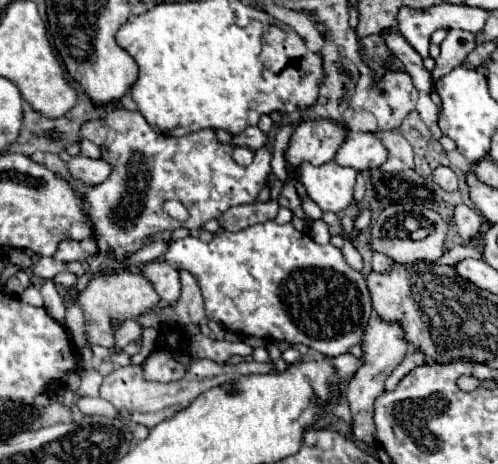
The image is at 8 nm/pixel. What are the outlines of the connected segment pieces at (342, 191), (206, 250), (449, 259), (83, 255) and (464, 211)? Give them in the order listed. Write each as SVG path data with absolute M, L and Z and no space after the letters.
M334 161L320 167L302 165L300 181L306 187L308 197L322 209L338 213L352 203L352 189L356 181L356 171L340 167Z
M266 221L236 233L216 233L210 241L190 235L184 239L170 239L164 259L196 275L206 303L206 317L238 335L304 343L326 357L336 357L362 341L368 319L372 317L372 299L364 275L346 263L338 247L332 243L318 245L310 235L296 231L292 223L278 225L276 221Z
M457 245L443 254L440 259L436 260L435 264L452 266L454 263L466 258L482 259L481 252L477 249L466 247L465 245Z
M66 239L58 245L56 253L54 253L54 259L60 261L60 263L70 263L70 261L86 261L88 259L88 253L82 249L80 241L72 241L72 239Z
M460 203L460 205L454 207L454 223L458 227L458 233L464 239L472 239L472 237L476 237L480 233L482 219L474 209L470 209L468 205Z

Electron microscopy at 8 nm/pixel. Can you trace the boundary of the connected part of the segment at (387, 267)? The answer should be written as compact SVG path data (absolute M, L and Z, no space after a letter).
M374 253L372 255L372 269L376 271L376 273L390 273L392 271L392 261L388 259L388 257L384 257L382 253Z

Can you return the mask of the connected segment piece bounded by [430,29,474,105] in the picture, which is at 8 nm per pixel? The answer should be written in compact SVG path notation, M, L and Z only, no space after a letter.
M450 29L448 37L440 45L440 55L436 59L436 67L432 71L432 101L440 105L440 97L436 93L436 83L450 73L454 67L458 67L466 55L474 49L474 35L470 31L460 31L460 29Z

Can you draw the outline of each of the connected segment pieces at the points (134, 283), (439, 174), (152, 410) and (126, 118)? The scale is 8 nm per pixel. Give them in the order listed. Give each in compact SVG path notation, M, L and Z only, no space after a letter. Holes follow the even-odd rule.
M112 273L112 275L102 275L92 279L84 291L80 291L76 303L80 305L80 309L84 311L86 317L86 331L90 341L104 345L104 347L114 347L114 331L110 329L110 321L120 319L132 319L136 315L148 313L154 309L158 301L156 291L152 289L152 285L148 285L148 281L144 281L144 277L134 275L134 273Z
M438 167L434 171L434 181L444 189L444 191L456 191L458 189L458 177L450 167Z
M268 342L266 346L273 346L273 355L268 362L264 363L242 361L238 365L230 365L230 363L218 365L218 363L214 363L210 359L192 359L188 355L180 355L180 357L184 357L184 361L188 361L188 373L184 375L184 379L170 381L170 383L150 383L150 381L144 381L140 365L136 365L136 367L134 365L118 367L110 375L104 377L102 387L100 387L100 397L110 401L123 419L125 419L126 415L128 421L134 421L134 423L140 423L140 425L146 425L148 429L152 429L154 425L158 425L164 419L170 419L180 409L188 407L206 389L212 389L216 385L222 385L226 381L242 377L242 375L274 371L274 362L281 358L281 351L274 342Z
M114 109L100 121L88 121L84 123L82 137L90 139L96 145L104 145L106 151L102 159L114 167L112 177L108 177L108 181L96 185L84 195L84 209L96 225L98 249L114 251L114 259L124 259L130 253L142 249L148 235L154 235L160 231L174 231L178 227L202 227L206 221L218 219L226 209L234 205L254 203L270 175L272 155L266 147L254 153L254 161L248 167L240 167L232 159L234 147L228 143L226 145L218 143L212 129L202 129L196 133L188 133L184 137L170 137L170 135L164 135L162 131L152 129L138 111ZM168 199L176 199L184 203L184 207L190 213L188 221L176 221L168 213L164 213L162 205Z

